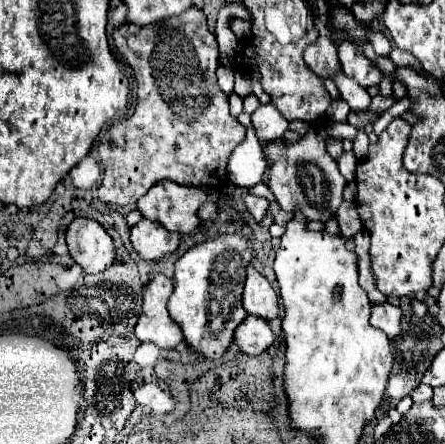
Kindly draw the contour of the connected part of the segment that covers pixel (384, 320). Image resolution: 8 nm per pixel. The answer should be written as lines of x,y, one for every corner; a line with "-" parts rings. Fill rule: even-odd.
390,303
372,305
370,323
374,327
382,329
388,337
396,337
400,333
400,319
402,319
402,309
400,307
394,307

